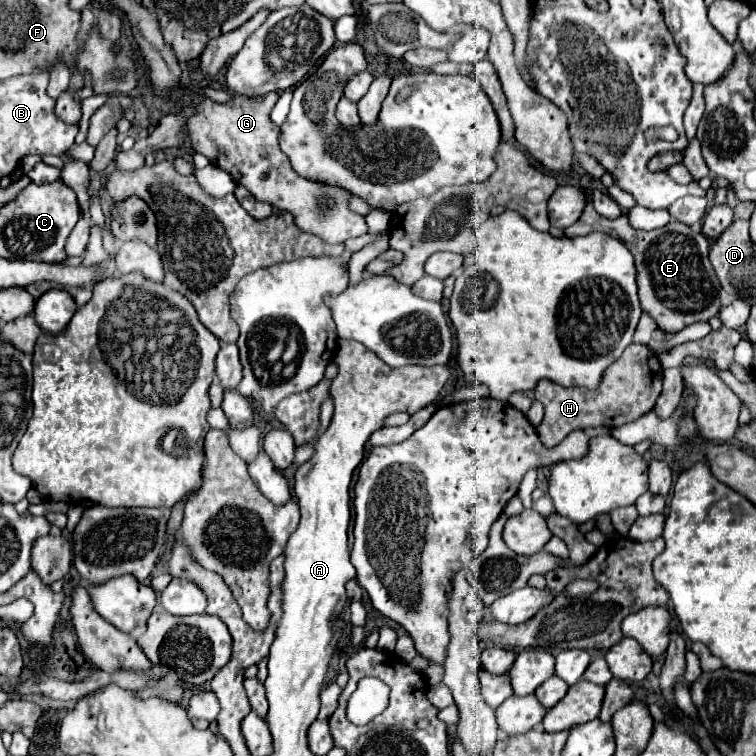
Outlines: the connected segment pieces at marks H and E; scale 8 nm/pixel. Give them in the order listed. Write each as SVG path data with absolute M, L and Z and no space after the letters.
M630 344L624 354L604 370L600 386L594 390L582 386L560 386L550 380L540 380L534 394L536 400L544 406L544 420L536 432L546 448L554 448L574 430L584 430L590 426L622 426L644 416L654 408L660 392L662 366L658 358L648 346Z
M586 192L586 208L576 224L564 230L568 238L586 236L596 230L602 230L618 240L622 240L628 250L636 258L638 270L638 294L642 312L652 316L662 332L678 332L694 322L708 322L720 312L720 282L716 278L714 268L708 260L708 240L704 234L692 232L686 224L678 220L670 220L666 226L656 228L652 232L634 230L628 224L626 214L618 220L608 220L598 216L592 206L592 196Z

